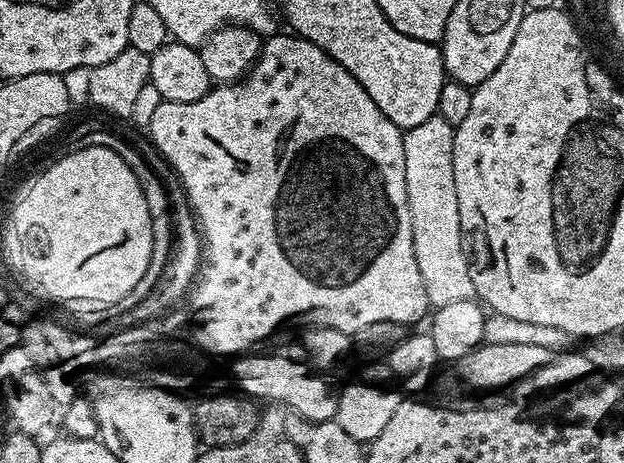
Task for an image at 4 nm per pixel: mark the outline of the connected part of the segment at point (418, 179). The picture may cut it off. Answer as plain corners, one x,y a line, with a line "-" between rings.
438,123
432,124
429,131
421,133
412,133
406,138
407,143
407,170
405,171
405,193
408,195
409,218
413,223
413,247
417,255
417,267
421,267
421,279
425,279
425,295
427,296
428,306
438,307
445,303
457,303
460,299
466,301
475,297
475,288
473,287
473,279
469,275
468,254
465,252
463,243
463,232
461,231
461,219
455,217
455,208
453,207
453,183
449,179
449,151
451,150
451,135
443,125

